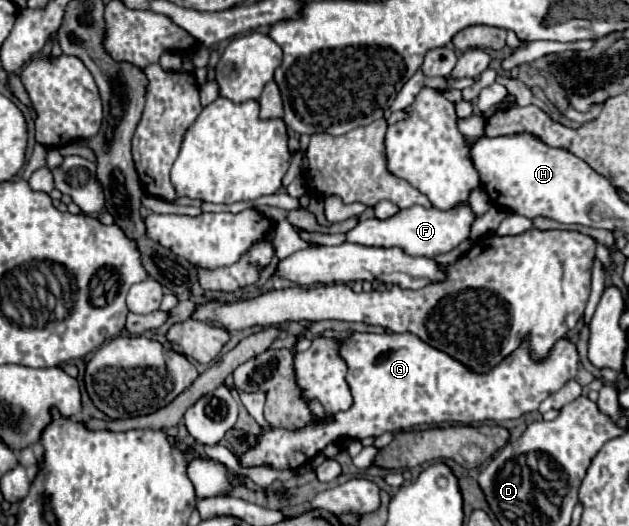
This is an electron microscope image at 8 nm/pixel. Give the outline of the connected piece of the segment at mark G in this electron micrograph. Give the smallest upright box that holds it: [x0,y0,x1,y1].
[241,333,579,469]

